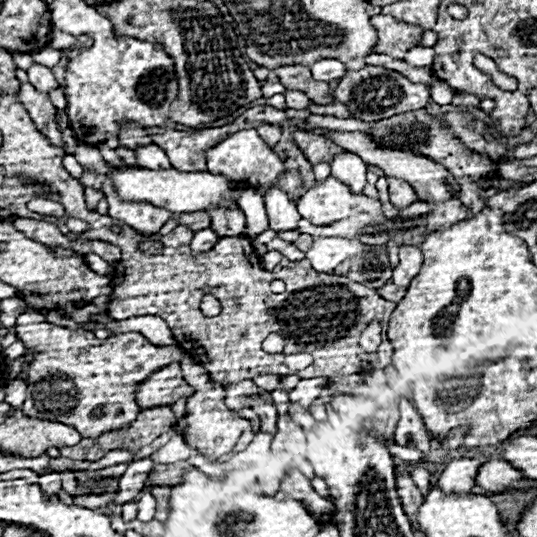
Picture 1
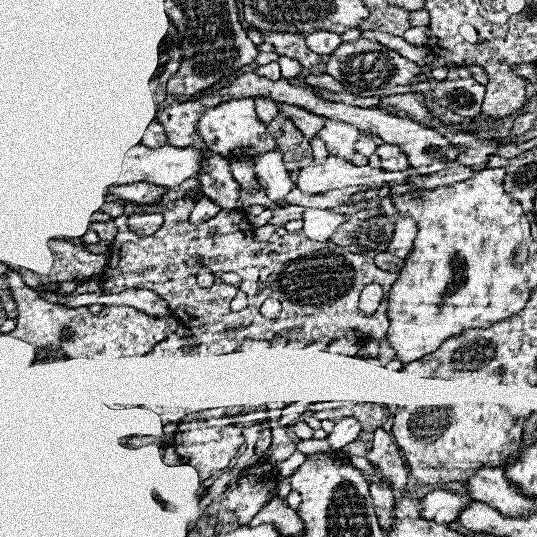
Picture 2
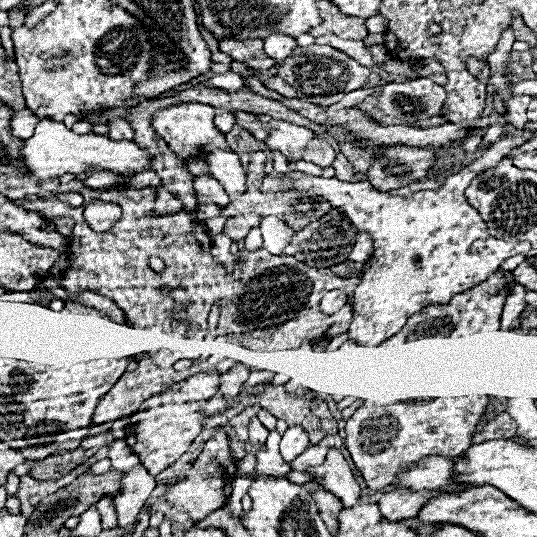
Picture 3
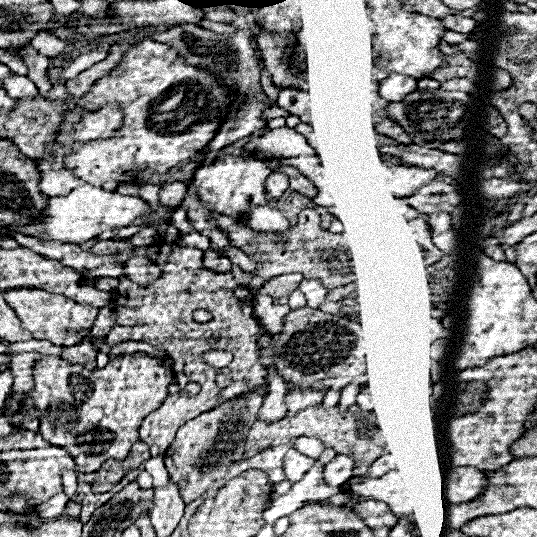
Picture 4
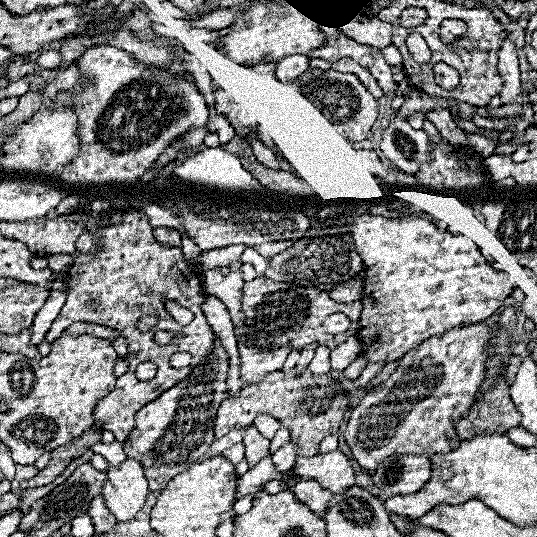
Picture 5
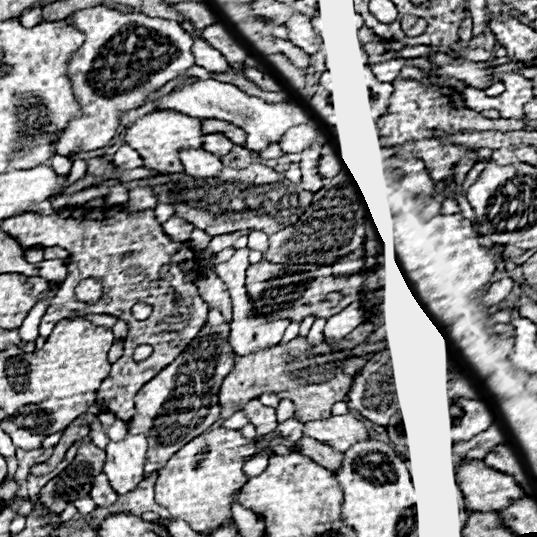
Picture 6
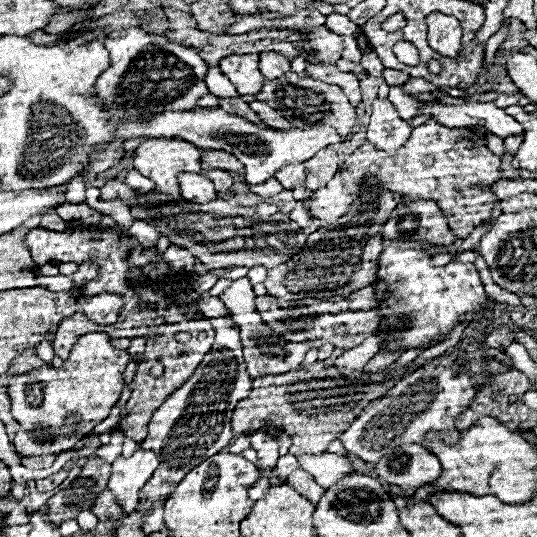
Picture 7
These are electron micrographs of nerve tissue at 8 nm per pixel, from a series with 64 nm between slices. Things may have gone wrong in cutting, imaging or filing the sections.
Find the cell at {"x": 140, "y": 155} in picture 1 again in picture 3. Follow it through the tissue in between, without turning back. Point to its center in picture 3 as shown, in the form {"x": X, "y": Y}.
{"x": 119, "y": 130}

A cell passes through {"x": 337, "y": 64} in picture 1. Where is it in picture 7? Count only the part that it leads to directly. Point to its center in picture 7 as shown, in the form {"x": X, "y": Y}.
{"x": 272, "y": 65}

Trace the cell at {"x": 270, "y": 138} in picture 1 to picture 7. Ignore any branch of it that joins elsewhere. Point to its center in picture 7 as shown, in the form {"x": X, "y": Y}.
{"x": 222, "y": 180}

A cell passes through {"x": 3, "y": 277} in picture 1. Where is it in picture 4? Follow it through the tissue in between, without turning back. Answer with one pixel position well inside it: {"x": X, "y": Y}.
{"x": 54, "y": 318}

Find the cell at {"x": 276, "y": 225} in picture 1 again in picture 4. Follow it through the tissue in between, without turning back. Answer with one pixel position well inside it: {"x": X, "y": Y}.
{"x": 261, "y": 219}

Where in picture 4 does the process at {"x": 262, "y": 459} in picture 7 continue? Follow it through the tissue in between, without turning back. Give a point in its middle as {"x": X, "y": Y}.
{"x": 297, "y": 466}

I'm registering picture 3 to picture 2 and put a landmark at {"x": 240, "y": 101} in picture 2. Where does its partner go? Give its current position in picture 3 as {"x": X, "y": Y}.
{"x": 199, "y": 106}

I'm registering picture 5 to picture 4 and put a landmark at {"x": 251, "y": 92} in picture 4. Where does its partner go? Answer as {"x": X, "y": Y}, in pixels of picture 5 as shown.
{"x": 189, "y": 100}

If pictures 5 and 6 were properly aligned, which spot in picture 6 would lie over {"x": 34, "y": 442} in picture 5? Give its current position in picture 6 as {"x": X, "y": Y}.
{"x": 34, "y": 429}

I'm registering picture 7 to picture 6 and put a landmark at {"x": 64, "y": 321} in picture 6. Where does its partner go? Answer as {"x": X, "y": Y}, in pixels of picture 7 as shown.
{"x": 81, "y": 337}

